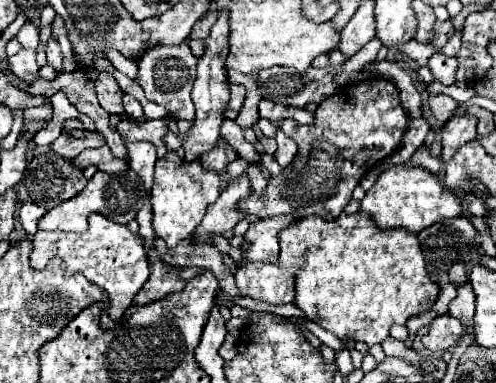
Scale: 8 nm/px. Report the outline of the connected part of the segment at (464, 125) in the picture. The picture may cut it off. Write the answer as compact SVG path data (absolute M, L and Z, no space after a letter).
M472 115L452 117L442 129L442 161L450 161L452 155L462 147L466 141L476 137L478 119Z

